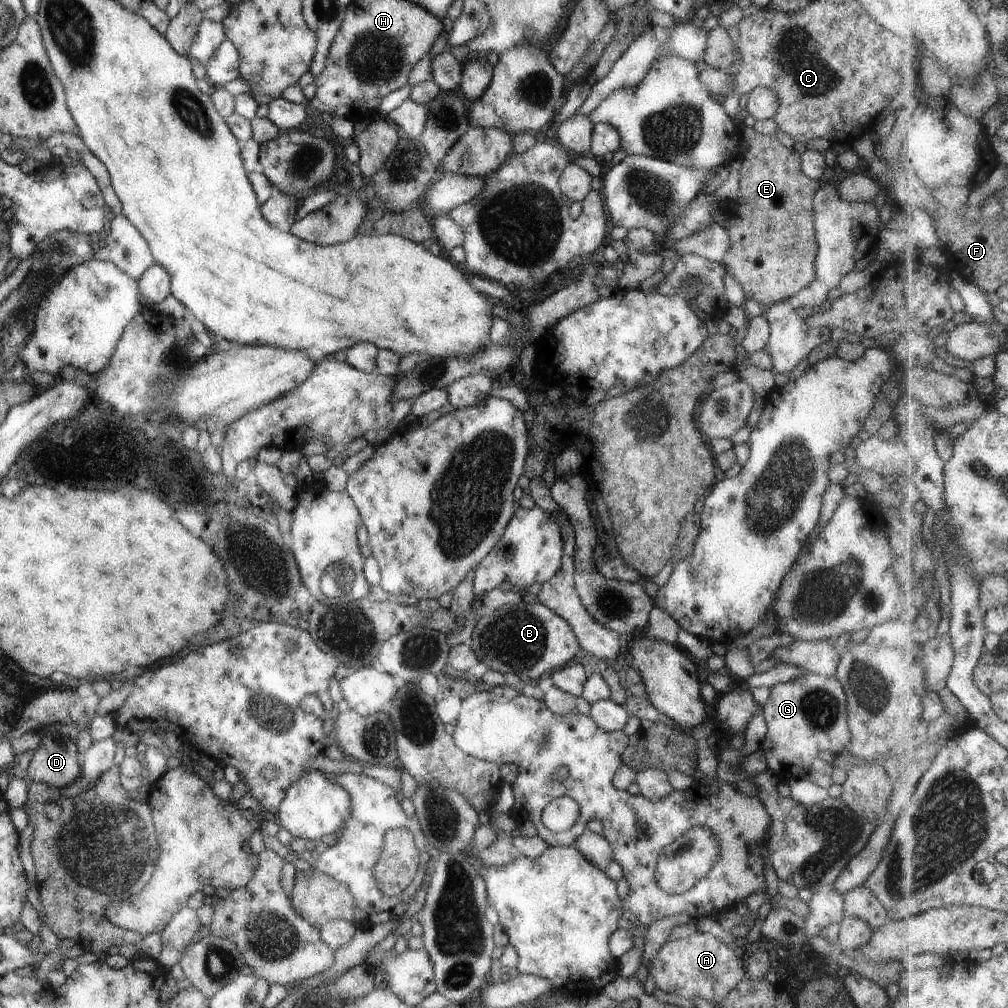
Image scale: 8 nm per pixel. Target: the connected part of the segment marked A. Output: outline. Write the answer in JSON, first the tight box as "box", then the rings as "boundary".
{"box":[646,931,745,1003],"boundary":[[[700,931],[685,938],[667,938],[657,954],[651,958],[646,970],[653,976],[655,986],[661,992],[671,992],[685,1000],[702,998],[715,1003],[723,999],[745,977],[744,961],[737,958],[718,938]]]}

